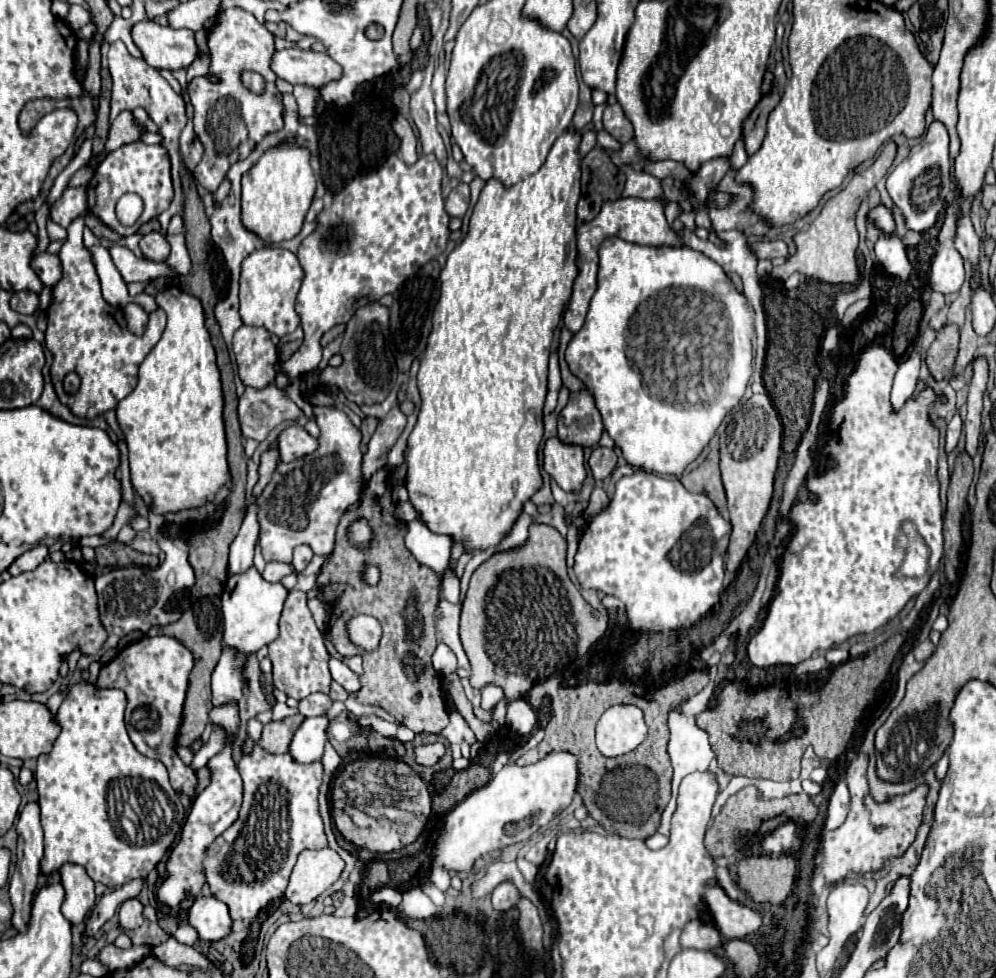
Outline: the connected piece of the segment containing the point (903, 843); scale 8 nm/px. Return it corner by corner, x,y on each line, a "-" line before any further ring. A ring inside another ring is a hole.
864,754
852,760
846,772
846,784
850,790
848,816
840,828
832,832
822,830
820,834
822,860
818,864
818,870
822,870
822,876
828,884
842,882
848,876
848,872
864,874
870,870
878,870
884,864
884,860
888,860
890,856
902,854
914,842
916,830
922,822
922,808
924,808
928,788
922,784
910,794
898,796
892,802
876,804
868,794
866,766
868,766
868,758

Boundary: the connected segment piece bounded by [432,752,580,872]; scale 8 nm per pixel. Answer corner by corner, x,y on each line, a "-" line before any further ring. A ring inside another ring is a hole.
550,752
536,764
518,766
515,763
507,763
496,776
490,778
490,782
478,790
474,790
470,796
466,796
448,816
444,830
436,842
436,848
432,852
432,864
440,864
446,870
456,872
470,872
474,860
478,860
482,854
501,850
501,859
508,859
508,848
514,848
517,856
520,852
546,852
549,842
555,841
558,834
570,832
580,828
580,822
574,817
574,813
563,813
564,808
570,806
572,796
576,792
578,784
578,756
572,752

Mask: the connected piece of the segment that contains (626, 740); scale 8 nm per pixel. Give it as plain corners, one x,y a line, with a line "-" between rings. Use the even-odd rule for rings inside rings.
632,704
612,706
596,724
598,748
604,756
622,756
642,744
648,736
644,712

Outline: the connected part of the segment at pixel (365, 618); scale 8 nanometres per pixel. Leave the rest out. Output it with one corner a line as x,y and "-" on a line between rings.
356,614
346,622
346,632
348,638
354,646
362,648
362,650
376,650
380,636
382,636
382,628
380,622
374,616
368,614

